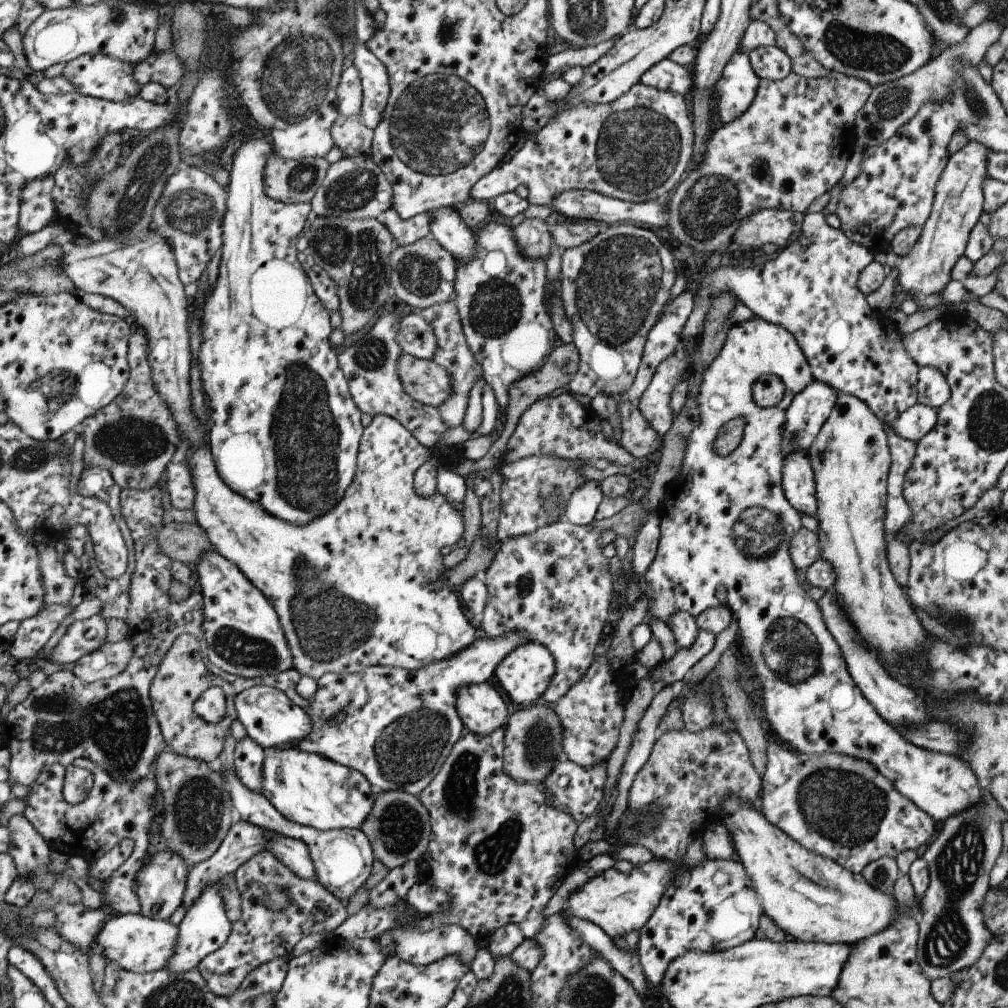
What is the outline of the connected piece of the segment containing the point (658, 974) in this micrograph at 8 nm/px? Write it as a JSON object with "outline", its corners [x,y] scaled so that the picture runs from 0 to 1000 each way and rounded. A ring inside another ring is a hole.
{"outline":[[[699,852],[683,862],[672,860],[669,865],[652,899],[633,923],[631,949],[648,978],[655,976],[661,956],[681,942],[716,943],[747,932],[756,908],[750,885],[733,854]],[[711,864],[721,867],[721,875],[715,879],[705,874]]]}

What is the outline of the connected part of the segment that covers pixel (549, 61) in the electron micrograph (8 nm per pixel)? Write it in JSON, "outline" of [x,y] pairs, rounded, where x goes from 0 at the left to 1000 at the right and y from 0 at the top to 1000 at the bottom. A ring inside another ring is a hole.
{"outline":[[[610,38],[604,41],[598,41],[594,44],[571,49],[570,47],[563,47],[553,53],[545,54],[540,63],[538,80],[543,79],[542,76],[549,76],[553,71],[557,72],[559,69],[565,66],[574,66],[579,68],[591,60],[594,60],[608,44]]]}

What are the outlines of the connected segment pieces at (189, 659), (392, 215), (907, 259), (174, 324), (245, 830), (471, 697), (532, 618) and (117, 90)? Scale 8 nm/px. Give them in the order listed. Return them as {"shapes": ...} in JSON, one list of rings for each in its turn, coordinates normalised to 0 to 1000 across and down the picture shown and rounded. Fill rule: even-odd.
{"shapes":[[[[188,628],[176,630],[168,643],[159,651],[157,662],[147,683],[147,691],[153,704],[165,742],[170,746],[203,758],[213,754],[221,744],[227,719],[234,713],[232,703],[232,683],[220,673],[206,667],[201,650],[202,639],[198,632]],[[208,681],[217,681],[223,691],[222,711],[215,718],[207,718],[190,705],[190,696]]],[[[389,206],[381,210],[384,228],[389,232],[392,244],[401,245],[425,232],[425,220],[427,217],[422,211],[418,211],[400,218],[395,215]]],[[[961,140],[940,157],[927,185],[922,214],[916,221],[913,235],[902,251],[891,255],[879,245],[878,249],[866,252],[868,259],[892,268],[890,280],[895,290],[906,297],[912,310],[937,303],[933,295],[935,288],[943,279],[943,267],[949,257],[956,252],[963,227],[970,220],[971,212],[974,210],[973,181],[979,176],[978,151],[979,148],[974,143]]],[[[148,227],[147,231],[140,239],[130,239],[125,241],[117,241],[110,237],[101,236],[99,239],[92,239],[88,242],[78,244],[72,239],[65,240],[63,243],[62,249],[62,267],[63,271],[70,277],[74,287],[81,288],[86,292],[100,293],[114,298],[129,310],[129,317],[132,323],[137,323],[139,329],[145,335],[147,348],[146,359],[149,363],[151,382],[154,384],[156,391],[161,395],[161,398],[167,403],[170,408],[172,417],[175,419],[175,426],[179,431],[179,437],[187,438],[187,447],[185,448],[185,461],[188,463],[188,471],[190,472],[190,481],[192,484],[192,495],[189,506],[197,521],[204,530],[210,545],[215,547],[221,554],[230,558],[242,570],[247,574],[247,577],[255,582],[255,585],[261,589],[268,597],[271,605],[274,607],[278,622],[280,623],[281,631],[284,635],[284,640],[290,655],[289,661],[299,671],[307,671],[314,675],[319,669],[334,668],[337,670],[345,670],[355,668],[358,664],[370,660],[380,660],[390,663],[399,663],[400,665],[414,665],[419,661],[424,661],[427,657],[438,655],[438,653],[450,650],[452,647],[463,643],[471,635],[471,624],[461,614],[457,606],[458,599],[455,599],[453,591],[448,585],[443,582],[440,576],[442,563],[438,559],[438,550],[436,545],[439,542],[451,540],[459,530],[459,518],[457,509],[445,502],[442,494],[432,487],[425,493],[419,493],[412,490],[409,485],[409,470],[418,462],[422,456],[428,452],[425,444],[418,442],[410,432],[395,418],[385,411],[373,411],[369,413],[364,423],[359,424],[359,432],[356,436],[355,445],[353,448],[353,465],[351,473],[348,475],[346,482],[338,491],[337,497],[334,498],[328,506],[322,507],[319,511],[314,511],[311,516],[307,516],[300,521],[292,521],[291,519],[279,516],[270,510],[264,509],[264,506],[257,502],[254,498],[248,497],[246,494],[241,494],[238,490],[231,488],[215,470],[212,458],[208,451],[206,441],[206,428],[196,418],[196,415],[190,408],[190,399],[188,398],[188,383],[188,383],[188,368],[190,353],[188,352],[188,339],[186,324],[186,294],[183,291],[183,282],[177,275],[176,265],[169,244],[161,238],[152,228]]],[[[234,813],[225,824],[219,837],[215,840],[215,843],[205,853],[198,855],[197,858],[190,859],[187,863],[180,898],[186,903],[204,881],[216,876],[224,867],[231,866],[238,857],[241,857],[254,845],[262,843],[262,837],[268,827],[266,824]]],[[[483,678],[459,680],[452,685],[451,690],[451,702],[461,725],[472,729],[482,729],[501,719],[503,698],[499,696],[497,688],[494,688],[493,685]]],[[[561,514],[538,522],[527,529],[494,538],[486,561],[478,569],[483,584],[483,597],[475,613],[477,625],[491,633],[509,626],[521,628],[526,636],[545,644],[551,658],[551,667],[537,690],[544,699],[553,696],[580,669],[593,645],[602,624],[604,595],[611,586],[603,555],[597,551],[594,530],[586,521],[566,520]]],[[[102,53],[83,54],[65,62],[61,74],[67,77],[75,87],[74,91],[82,95],[123,102],[136,95],[139,88],[131,76],[133,65]]]]}

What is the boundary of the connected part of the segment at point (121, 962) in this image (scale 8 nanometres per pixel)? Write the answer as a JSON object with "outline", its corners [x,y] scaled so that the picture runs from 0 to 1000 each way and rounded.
{"outline":[[[137,905],[117,907],[102,915],[95,927],[93,940],[106,951],[117,956],[122,962],[134,966],[151,965],[160,962],[169,949],[175,936],[176,920],[168,914],[152,913]]]}

